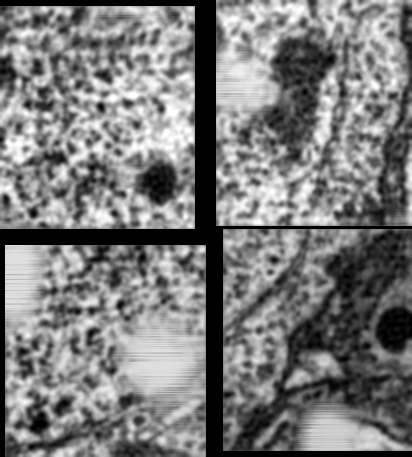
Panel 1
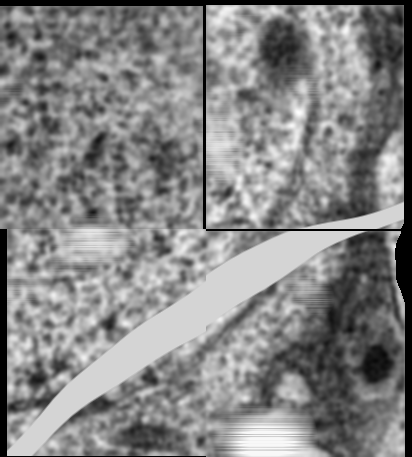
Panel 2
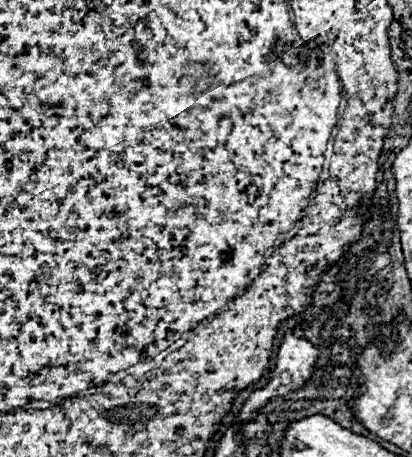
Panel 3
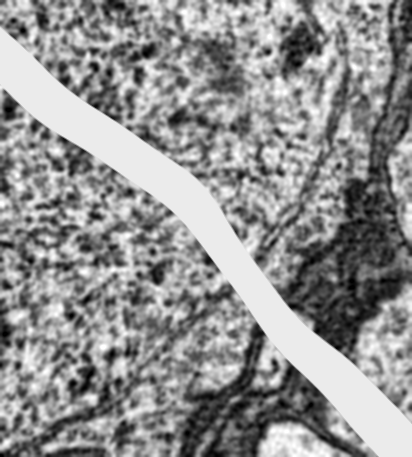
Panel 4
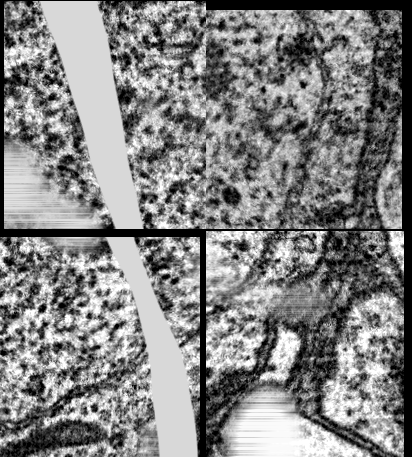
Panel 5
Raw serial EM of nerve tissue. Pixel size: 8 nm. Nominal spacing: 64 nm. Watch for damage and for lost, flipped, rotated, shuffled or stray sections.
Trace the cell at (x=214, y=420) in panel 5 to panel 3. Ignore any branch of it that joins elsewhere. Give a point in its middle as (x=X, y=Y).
(x=296, y=363)

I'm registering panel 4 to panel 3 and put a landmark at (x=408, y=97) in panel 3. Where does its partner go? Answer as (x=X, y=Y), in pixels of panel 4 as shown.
(x=411, y=83)

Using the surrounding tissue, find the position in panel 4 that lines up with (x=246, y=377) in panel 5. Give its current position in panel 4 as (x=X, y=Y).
(x=233, y=377)

